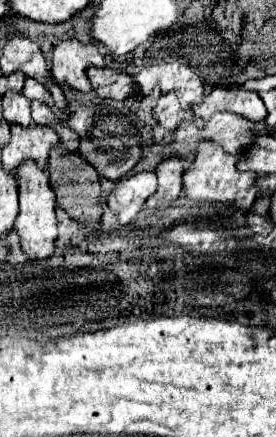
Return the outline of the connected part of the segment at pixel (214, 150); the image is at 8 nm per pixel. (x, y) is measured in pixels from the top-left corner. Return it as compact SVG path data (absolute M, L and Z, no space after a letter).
M203 140L197 146L197 158L191 164L191 170L183 174L183 188L185 188L185 196L191 198L193 202L225 202L225 204L239 204L239 206L247 206L255 200L257 192L249 192L251 188L255 188L255 180L259 176L255 176L255 172L239 172L237 168L239 156L223 152L223 148L219 148L219 144Z

